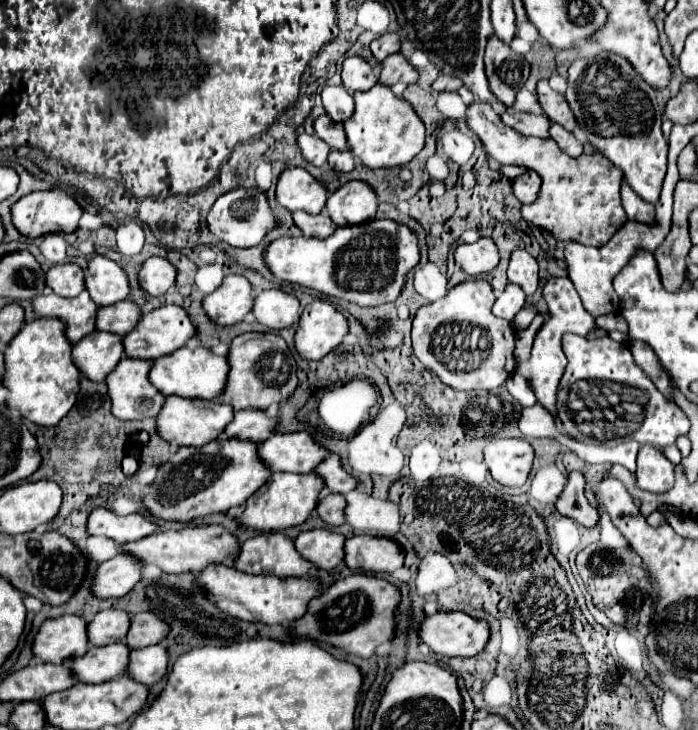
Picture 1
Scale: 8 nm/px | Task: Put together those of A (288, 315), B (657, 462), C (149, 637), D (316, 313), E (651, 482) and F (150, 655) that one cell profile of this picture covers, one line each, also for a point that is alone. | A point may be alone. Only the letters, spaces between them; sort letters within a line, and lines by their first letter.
A
B E
C
D
F

